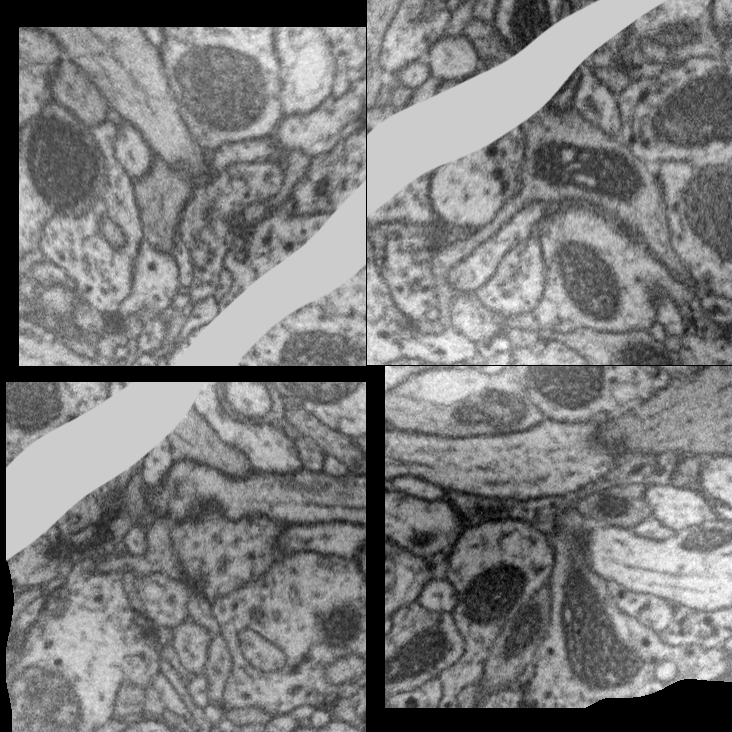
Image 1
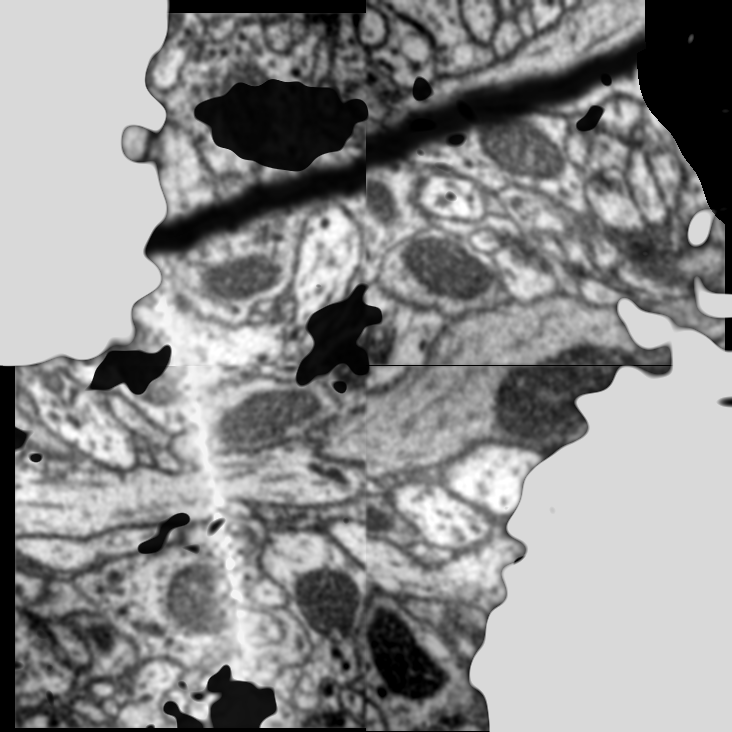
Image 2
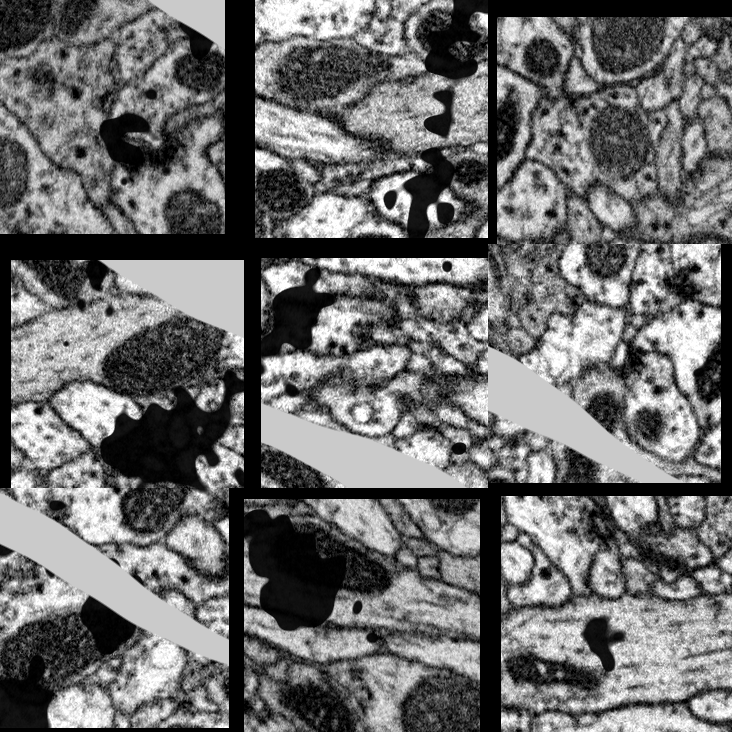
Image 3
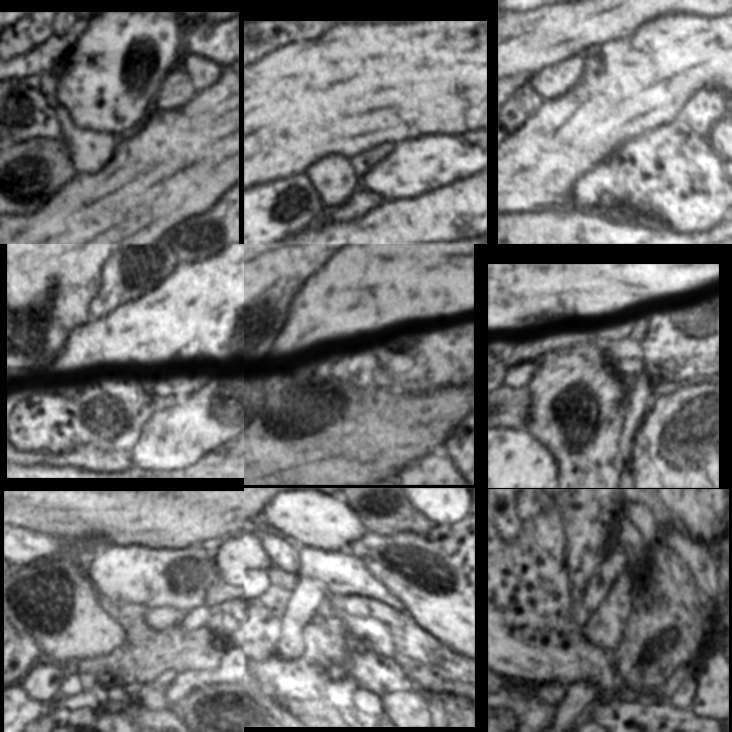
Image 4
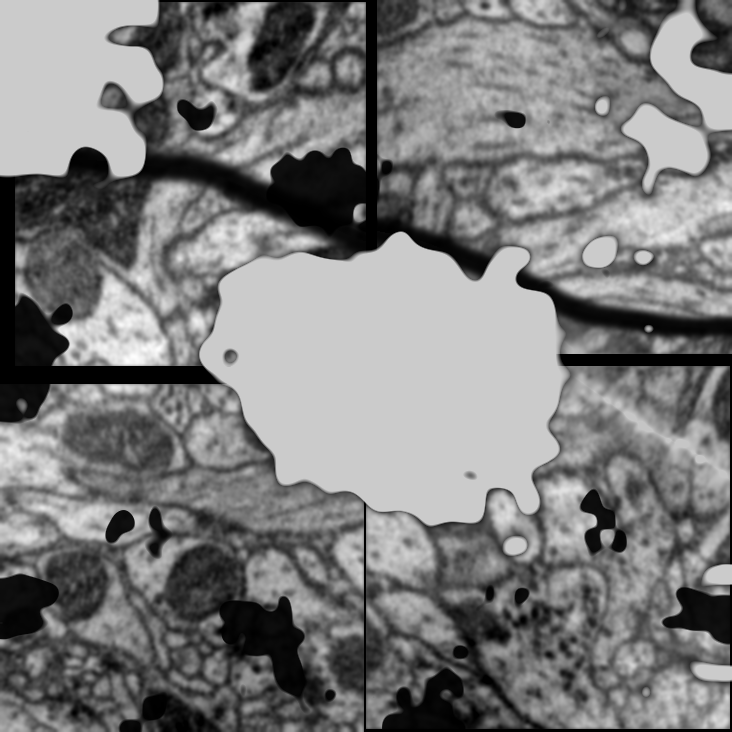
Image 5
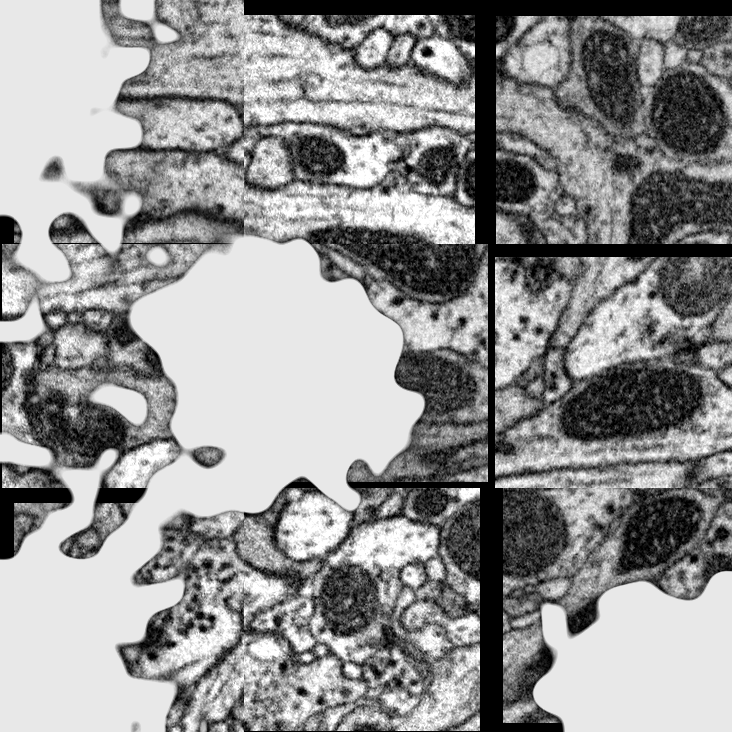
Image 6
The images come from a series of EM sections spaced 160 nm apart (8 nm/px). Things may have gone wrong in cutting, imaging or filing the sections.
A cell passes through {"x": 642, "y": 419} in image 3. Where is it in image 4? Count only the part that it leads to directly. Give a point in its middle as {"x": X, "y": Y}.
{"x": 92, "y": 152}

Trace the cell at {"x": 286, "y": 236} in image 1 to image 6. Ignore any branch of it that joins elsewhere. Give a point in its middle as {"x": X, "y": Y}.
{"x": 509, "y": 313}

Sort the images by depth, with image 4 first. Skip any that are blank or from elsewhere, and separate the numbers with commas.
4, 5, 6, 3, 2, 1

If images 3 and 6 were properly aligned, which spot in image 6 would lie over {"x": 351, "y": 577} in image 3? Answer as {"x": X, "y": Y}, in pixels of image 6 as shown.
{"x": 604, "y": 419}

